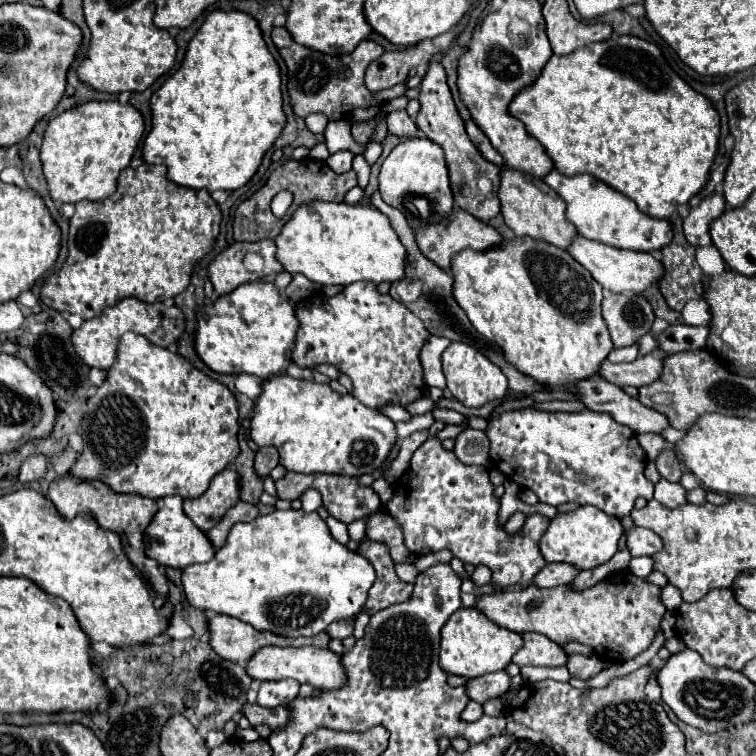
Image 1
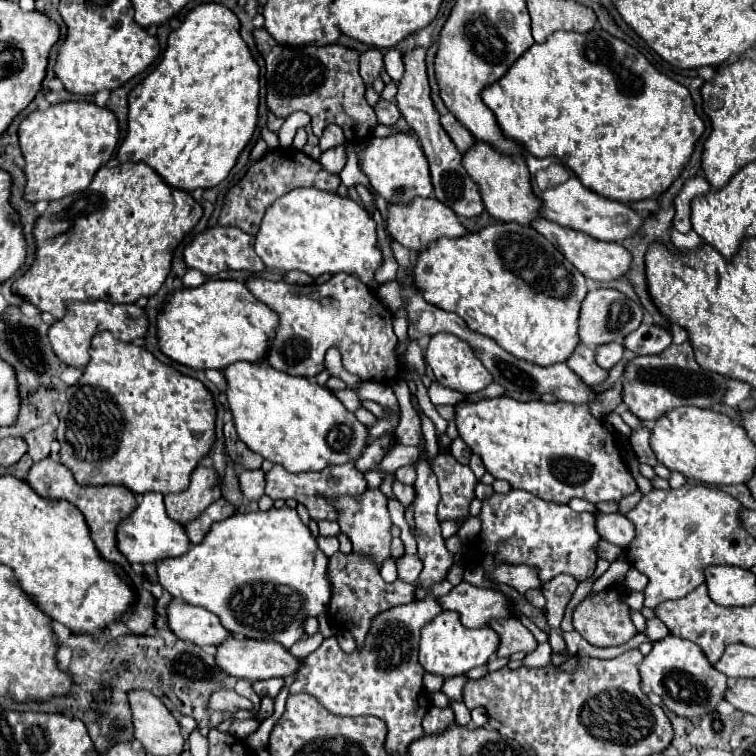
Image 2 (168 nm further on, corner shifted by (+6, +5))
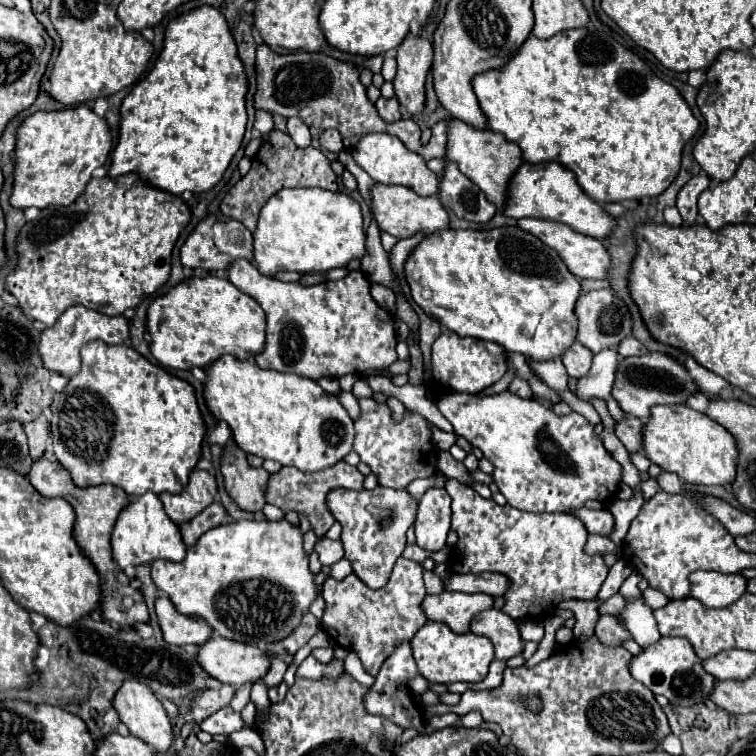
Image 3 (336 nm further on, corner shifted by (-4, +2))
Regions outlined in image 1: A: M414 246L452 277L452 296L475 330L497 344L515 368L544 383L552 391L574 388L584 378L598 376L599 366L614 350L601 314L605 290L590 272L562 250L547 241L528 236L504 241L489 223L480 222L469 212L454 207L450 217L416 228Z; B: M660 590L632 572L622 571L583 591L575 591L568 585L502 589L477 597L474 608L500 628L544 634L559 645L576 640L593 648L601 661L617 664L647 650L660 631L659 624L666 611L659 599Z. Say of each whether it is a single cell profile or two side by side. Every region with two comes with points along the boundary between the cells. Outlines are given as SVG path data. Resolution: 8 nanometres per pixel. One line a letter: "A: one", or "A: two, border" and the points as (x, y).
A: two, border (504, 241), (484, 250), (475, 250), (468, 247), (461, 249), (450, 259), (450, 272)
B: one

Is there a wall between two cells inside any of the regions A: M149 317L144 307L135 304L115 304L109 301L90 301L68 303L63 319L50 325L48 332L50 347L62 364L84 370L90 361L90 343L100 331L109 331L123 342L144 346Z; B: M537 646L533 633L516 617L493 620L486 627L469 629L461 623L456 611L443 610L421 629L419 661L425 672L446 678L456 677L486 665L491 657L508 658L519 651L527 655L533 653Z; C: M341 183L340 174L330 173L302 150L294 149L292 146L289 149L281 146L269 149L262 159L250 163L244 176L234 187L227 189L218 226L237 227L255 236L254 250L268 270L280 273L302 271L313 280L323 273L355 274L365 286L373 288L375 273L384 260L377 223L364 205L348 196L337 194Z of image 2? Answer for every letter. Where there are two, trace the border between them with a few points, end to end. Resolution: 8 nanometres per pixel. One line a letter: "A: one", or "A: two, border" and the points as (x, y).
A: one
B: two, border (488, 626), (498, 634), (500, 639), (495, 651), (496, 655)
C: two, border (336, 193), (313, 187), (292, 188), (277, 198), (266, 209), (258, 230), (254, 235)

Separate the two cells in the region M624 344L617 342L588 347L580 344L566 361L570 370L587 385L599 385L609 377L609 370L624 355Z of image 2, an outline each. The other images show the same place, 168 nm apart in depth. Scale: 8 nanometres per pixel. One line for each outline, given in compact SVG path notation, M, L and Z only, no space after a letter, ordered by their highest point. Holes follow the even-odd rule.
M617 342L603 344L594 348L594 358L598 366L610 370L623 358L624 350L624 344Z
M580 344L566 363L582 382L590 386L599 385L609 377L609 370L598 366L594 358L594 347Z

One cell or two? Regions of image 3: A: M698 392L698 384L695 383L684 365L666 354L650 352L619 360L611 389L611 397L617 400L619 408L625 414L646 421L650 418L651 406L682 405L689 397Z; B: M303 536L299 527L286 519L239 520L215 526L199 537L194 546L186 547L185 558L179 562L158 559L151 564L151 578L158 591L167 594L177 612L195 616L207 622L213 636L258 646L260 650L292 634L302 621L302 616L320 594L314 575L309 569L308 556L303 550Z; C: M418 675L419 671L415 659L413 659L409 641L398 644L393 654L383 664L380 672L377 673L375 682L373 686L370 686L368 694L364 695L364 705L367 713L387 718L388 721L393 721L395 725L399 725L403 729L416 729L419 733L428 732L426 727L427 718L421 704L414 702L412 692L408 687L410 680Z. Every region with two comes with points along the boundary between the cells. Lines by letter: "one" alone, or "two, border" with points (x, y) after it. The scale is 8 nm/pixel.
A: one
B: one
C: one

